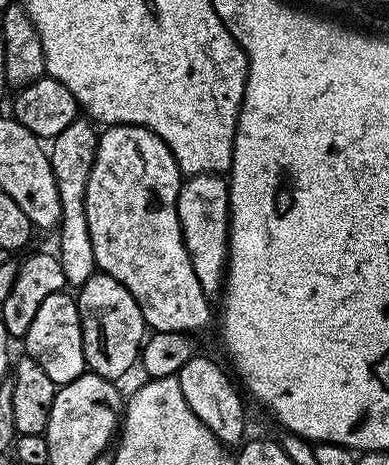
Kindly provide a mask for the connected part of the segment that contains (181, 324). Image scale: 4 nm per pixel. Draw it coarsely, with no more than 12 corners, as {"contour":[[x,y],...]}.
{"contour":[[138,125],[100,134],[87,229],[152,332],[215,313],[177,214],[183,174]]}

